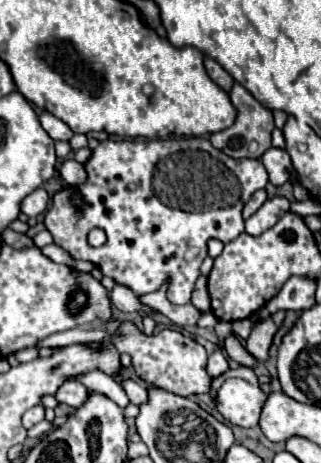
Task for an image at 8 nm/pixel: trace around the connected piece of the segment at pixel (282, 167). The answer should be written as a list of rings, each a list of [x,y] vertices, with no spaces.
[[[268,148],[262,154],[262,164],[268,170],[268,178],[274,186],[282,186],[286,180],[290,180],[290,172],[292,172],[292,160],[288,156],[286,150],[280,148]]]

